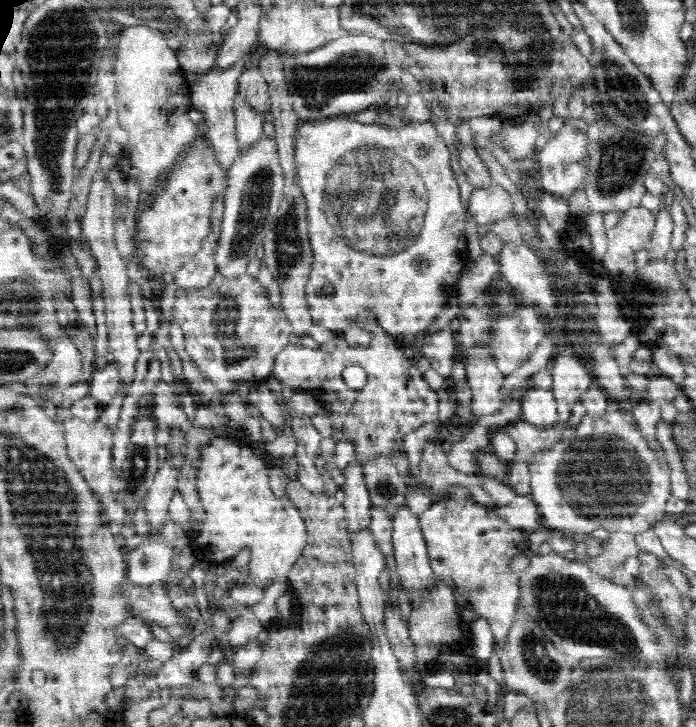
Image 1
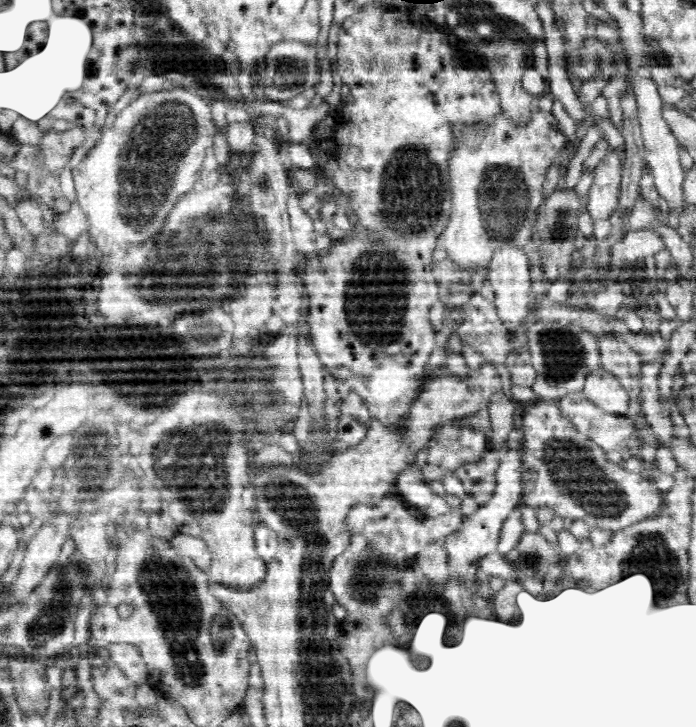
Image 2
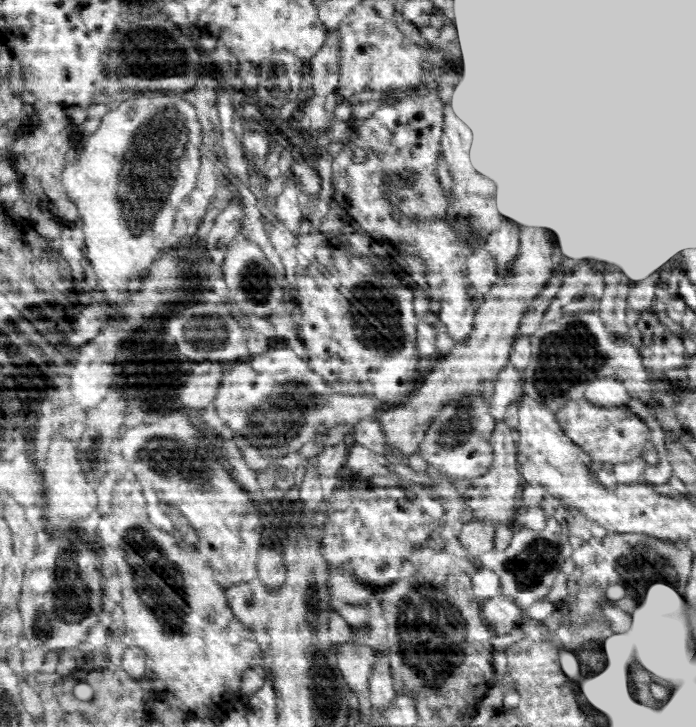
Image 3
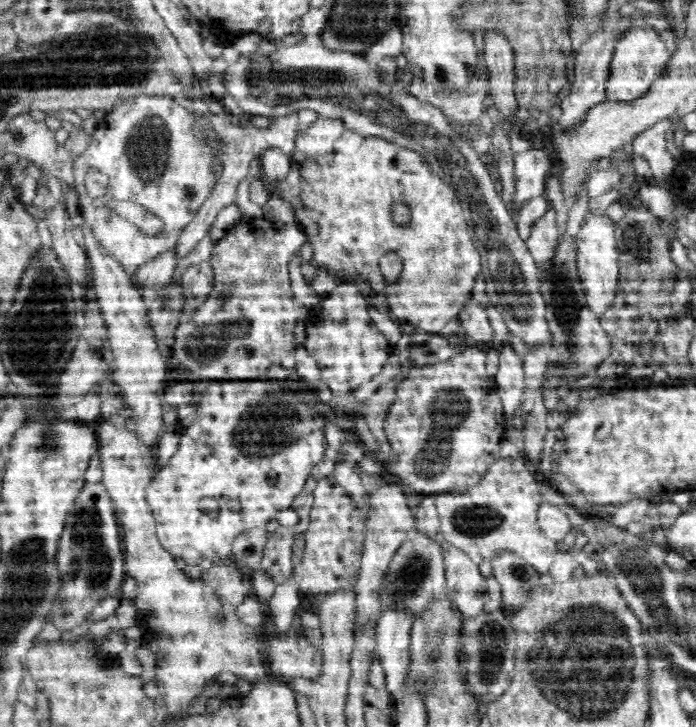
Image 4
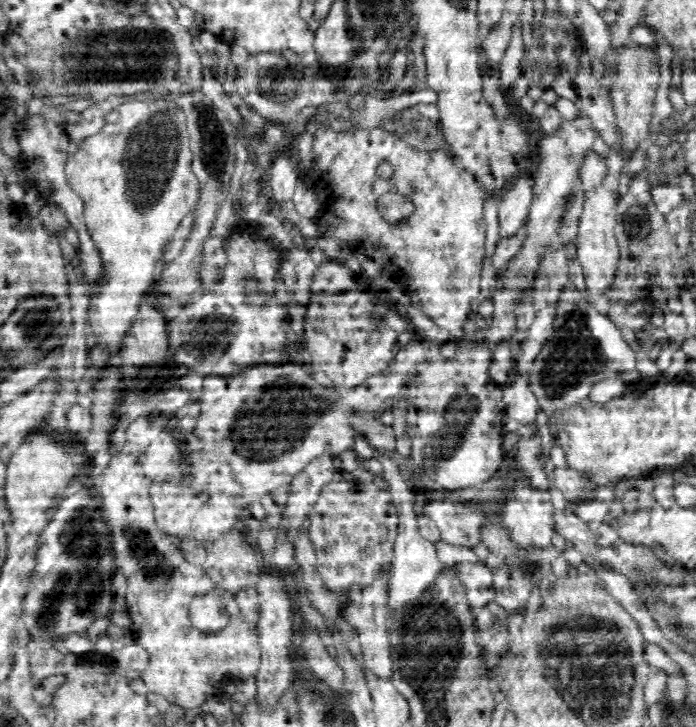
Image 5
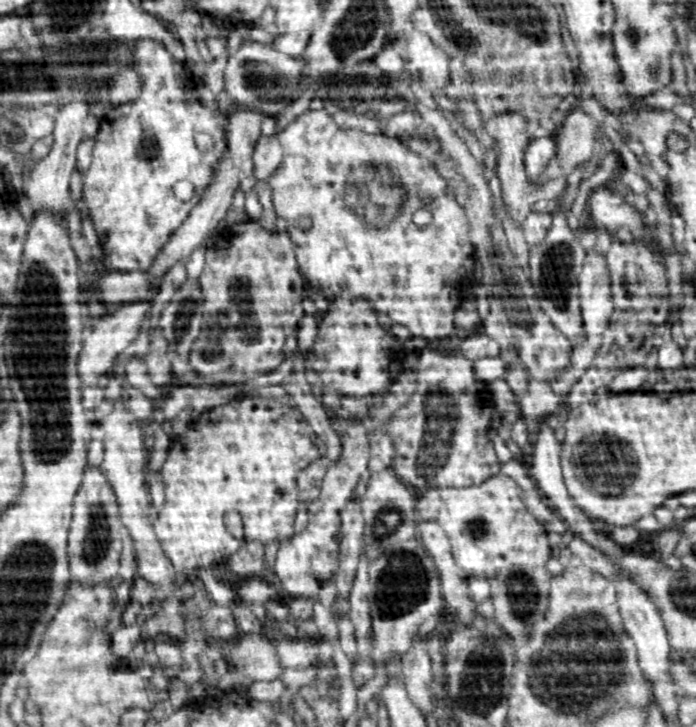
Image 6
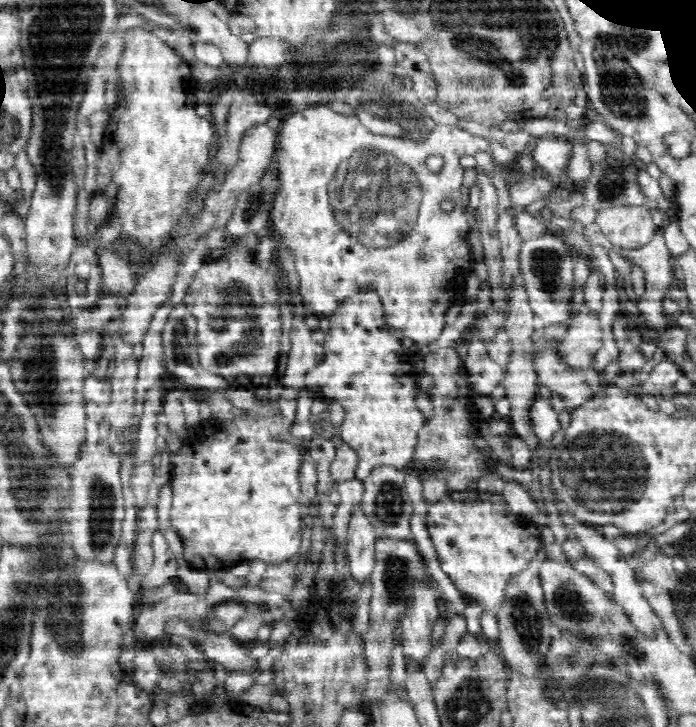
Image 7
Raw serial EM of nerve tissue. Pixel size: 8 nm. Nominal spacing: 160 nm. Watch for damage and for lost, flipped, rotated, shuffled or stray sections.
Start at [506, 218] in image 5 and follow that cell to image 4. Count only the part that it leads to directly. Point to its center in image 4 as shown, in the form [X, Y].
[532, 167]

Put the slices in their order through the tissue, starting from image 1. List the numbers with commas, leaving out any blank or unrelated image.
1, 7, 6, 4, 5, 3, 2

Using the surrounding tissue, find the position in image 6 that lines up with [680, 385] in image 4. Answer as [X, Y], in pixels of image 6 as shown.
[680, 385]

